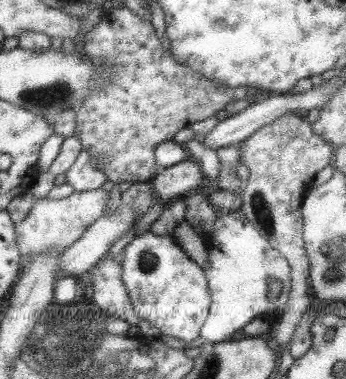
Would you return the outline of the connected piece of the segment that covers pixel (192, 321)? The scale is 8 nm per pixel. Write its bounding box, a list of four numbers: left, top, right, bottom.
[121,233,210,342]

